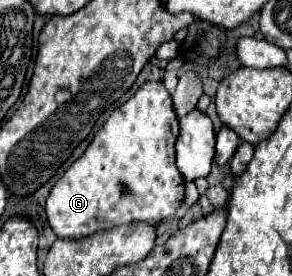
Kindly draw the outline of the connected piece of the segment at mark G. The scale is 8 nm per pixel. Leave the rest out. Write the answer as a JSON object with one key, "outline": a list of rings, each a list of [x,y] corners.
{"outline":[[[146,82],[136,94],[110,114],[104,126],[94,136],[86,152],[66,170],[56,182],[48,200],[48,224],[58,238],[88,238],[100,230],[112,230],[122,224],[158,224],[172,216],[184,200],[184,178],[174,160],[174,144],[178,138],[178,116],[172,108],[172,98],[162,82]]]}

